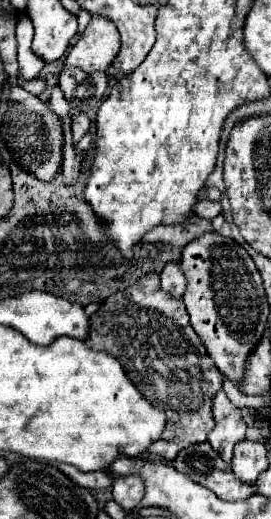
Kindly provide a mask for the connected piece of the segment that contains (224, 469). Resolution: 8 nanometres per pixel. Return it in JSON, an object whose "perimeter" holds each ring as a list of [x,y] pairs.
{"perimeter":[[[209,442],[183,448],[173,460],[173,468],[189,476],[193,482],[209,488],[227,502],[245,500],[247,496],[255,494],[253,486],[241,484],[233,476],[231,466],[219,458],[219,454],[209,446]]]}

